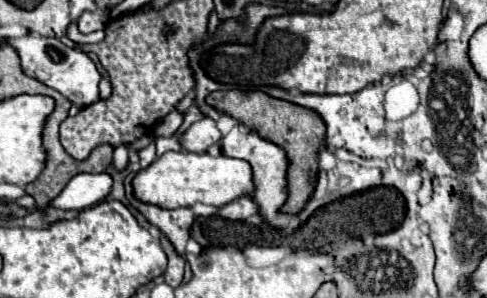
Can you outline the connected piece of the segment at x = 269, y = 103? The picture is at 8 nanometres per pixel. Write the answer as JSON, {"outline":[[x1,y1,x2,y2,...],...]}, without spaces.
{"outline":[[229,89,229,91,215,91,207,97,207,103,217,107,223,113,229,113,231,117,239,119,241,123,251,125,261,137,285,147,287,157,291,161,289,165,289,199,283,207,285,213,299,213,309,197,315,191,315,179,319,173,319,159,317,153,321,147,325,147,325,121,317,111,289,103,285,99,275,99,259,89,255,91,241,91,241,89]]}

